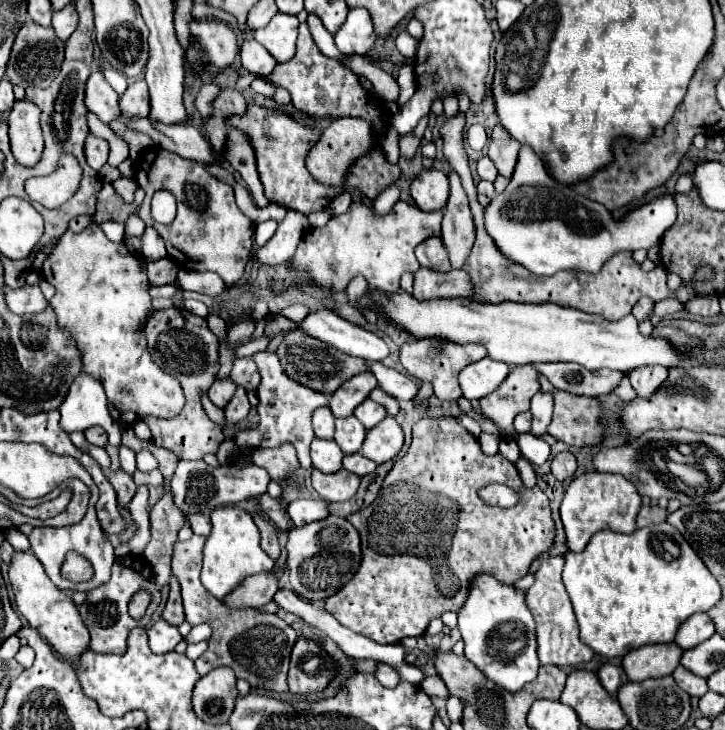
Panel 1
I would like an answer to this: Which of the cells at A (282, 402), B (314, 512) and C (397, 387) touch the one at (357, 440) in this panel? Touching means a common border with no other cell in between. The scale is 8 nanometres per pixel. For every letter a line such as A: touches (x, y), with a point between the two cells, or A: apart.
A: apart
B: apart
C: apart

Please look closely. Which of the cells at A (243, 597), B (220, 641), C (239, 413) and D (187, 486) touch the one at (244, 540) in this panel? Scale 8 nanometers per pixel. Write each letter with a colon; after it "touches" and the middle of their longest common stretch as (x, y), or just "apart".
A: touches (245, 581)
B: touches (199, 575)
C: apart
D: touches (220, 506)

